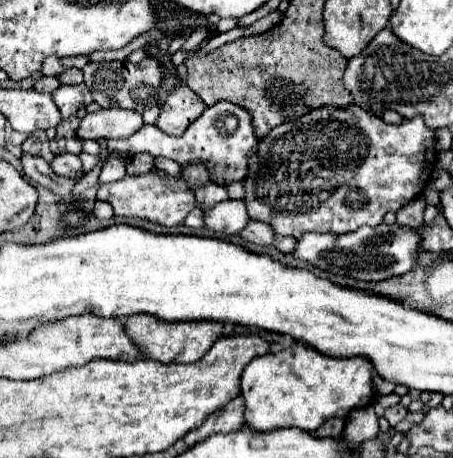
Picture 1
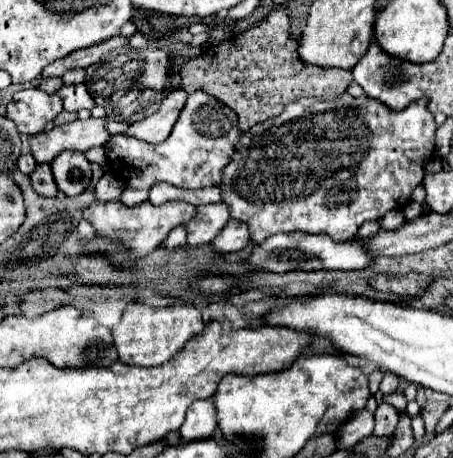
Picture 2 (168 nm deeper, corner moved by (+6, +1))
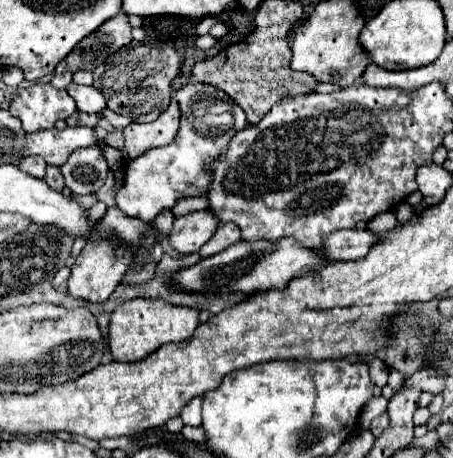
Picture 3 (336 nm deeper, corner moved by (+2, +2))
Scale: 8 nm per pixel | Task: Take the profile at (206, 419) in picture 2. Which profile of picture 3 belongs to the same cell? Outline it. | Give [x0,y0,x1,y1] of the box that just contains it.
[180,398,202,426]

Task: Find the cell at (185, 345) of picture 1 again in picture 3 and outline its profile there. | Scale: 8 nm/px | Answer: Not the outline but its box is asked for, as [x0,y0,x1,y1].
[108,298,198,362]

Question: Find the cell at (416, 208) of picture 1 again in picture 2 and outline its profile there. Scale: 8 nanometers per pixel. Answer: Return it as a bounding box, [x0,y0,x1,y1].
[378,211,404,231]

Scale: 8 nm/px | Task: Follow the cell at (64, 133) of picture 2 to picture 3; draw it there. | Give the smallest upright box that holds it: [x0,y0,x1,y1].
[26,126,98,166]

